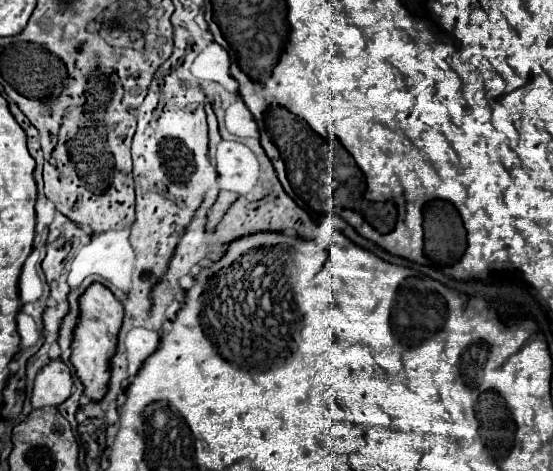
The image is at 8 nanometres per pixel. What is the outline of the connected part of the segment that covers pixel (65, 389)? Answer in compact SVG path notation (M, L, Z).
M50 361L36 377L32 407L60 407L72 395L72 375L62 361Z

